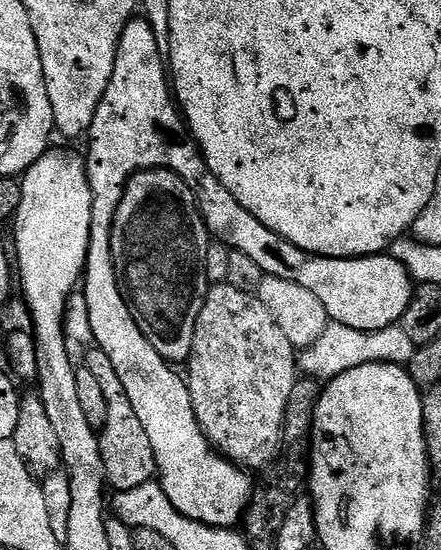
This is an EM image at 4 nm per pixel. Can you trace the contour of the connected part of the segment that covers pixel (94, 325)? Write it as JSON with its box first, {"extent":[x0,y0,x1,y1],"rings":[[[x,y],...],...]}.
{"extent":[83,17,415,528],"rings":[[[134,17],[123,29],[123,37],[119,37],[119,49],[115,53],[115,69],[111,81],[107,85],[107,93],[103,93],[103,101],[99,101],[99,109],[95,109],[95,121],[89,126],[87,140],[87,162],[85,168],[89,174],[91,185],[91,237],[89,238],[89,252],[83,272],[83,290],[87,301],[87,313],[91,317],[91,329],[95,336],[96,346],[107,357],[111,357],[111,365],[115,365],[115,373],[119,373],[119,381],[123,381],[123,390],[135,405],[135,414],[151,441],[151,449],[155,453],[157,475],[171,505],[190,518],[191,521],[202,522],[203,525],[213,527],[236,528],[244,520],[245,512],[253,501],[255,483],[252,483],[250,472],[222,456],[221,452],[209,442],[201,432],[199,421],[195,417],[195,409],[191,405],[191,393],[188,382],[176,375],[174,368],[166,363],[163,357],[143,337],[139,325],[135,325],[135,317],[131,317],[131,309],[127,305],[125,296],[121,293],[121,283],[115,273],[113,254],[111,253],[111,239],[113,237],[113,222],[115,213],[119,209],[119,196],[132,175],[138,171],[152,171],[155,167],[162,167],[174,171],[195,193],[197,203],[201,207],[201,216],[207,225],[210,236],[216,242],[225,244],[230,251],[247,253],[263,269],[265,276],[283,277],[283,281],[295,281],[295,285],[303,285],[319,302],[323,309],[327,309],[330,320],[339,325],[347,325],[347,329],[360,331],[378,331],[400,324],[405,316],[405,310],[413,300],[415,284],[409,278],[407,269],[395,261],[392,254],[363,255],[359,259],[332,259],[322,255],[312,255],[299,245],[291,245],[279,233],[267,229],[259,217],[255,217],[211,173],[200,147],[189,134],[189,128],[178,108],[171,86],[171,75],[167,70],[167,59],[159,49],[155,32],[145,17]]]}

